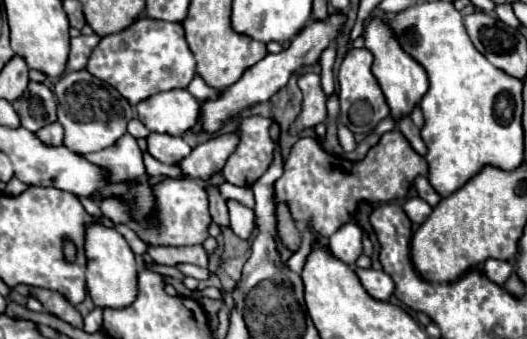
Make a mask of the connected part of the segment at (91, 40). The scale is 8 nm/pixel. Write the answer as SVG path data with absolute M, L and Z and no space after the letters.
M79 35L77 39L71 39L71 53L69 53L69 63L67 69L69 71L79 71L85 69L85 63L89 61L89 55L93 51L93 47L97 47L99 37L97 35Z

